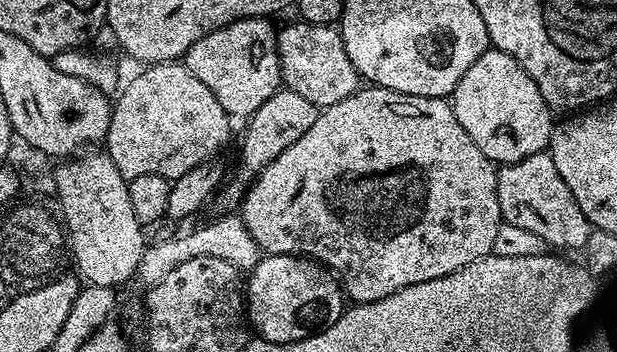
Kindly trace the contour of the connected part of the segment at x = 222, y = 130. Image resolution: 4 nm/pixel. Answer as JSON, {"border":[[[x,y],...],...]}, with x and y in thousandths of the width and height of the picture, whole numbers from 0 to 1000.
{"border":[[[288,170],[253,176],[238,185],[211,236],[196,247],[194,264],[183,281],[175,375],[169,395],[170,435],[177,438],[182,466],[194,477],[194,500],[206,511],[220,500],[266,500],[285,509],[298,500],[311,477],[339,463],[340,449],[373,392],[376,338],[357,307],[350,273],[337,261],[329,233],[305,205],[305,193]]]}

